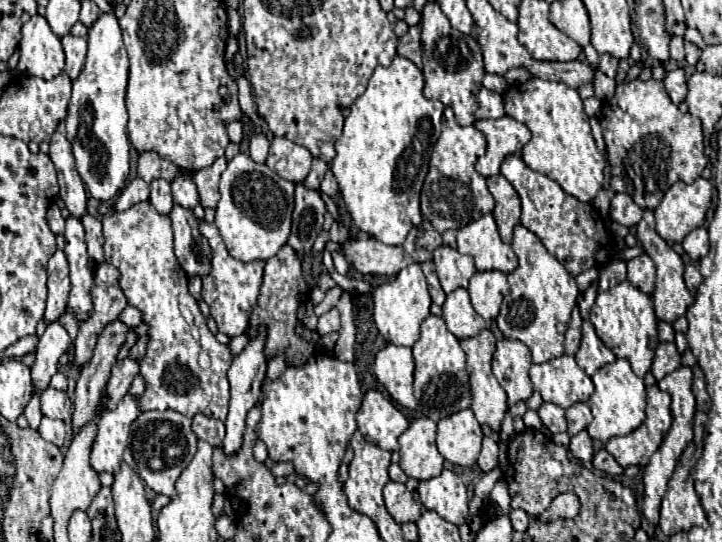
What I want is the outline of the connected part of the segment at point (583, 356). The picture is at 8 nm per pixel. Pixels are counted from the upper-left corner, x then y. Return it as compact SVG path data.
M587 318L583 320L583 338L575 360L579 368L583 368L589 376L593 376L601 366L611 364L615 360L615 354L601 342L601 338L595 334L593 324Z

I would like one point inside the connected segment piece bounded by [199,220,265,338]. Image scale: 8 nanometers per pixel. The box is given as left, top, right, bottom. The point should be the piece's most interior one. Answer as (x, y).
(231, 289)

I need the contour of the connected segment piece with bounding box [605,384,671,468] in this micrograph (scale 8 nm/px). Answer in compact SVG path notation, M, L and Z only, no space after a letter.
M659 386L647 388L647 418L627 436L607 440L605 450L619 462L619 466L647 466L649 458L661 444L663 432L671 426L671 396Z

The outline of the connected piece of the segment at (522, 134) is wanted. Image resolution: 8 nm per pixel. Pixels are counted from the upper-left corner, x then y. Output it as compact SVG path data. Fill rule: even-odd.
M501 116L497 120L477 120L473 126L481 130L487 140L487 152L477 160L475 166L477 172L485 178L499 174L503 158L517 154L531 138L529 128L511 116Z

